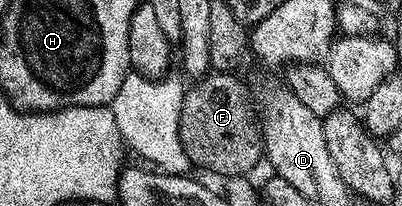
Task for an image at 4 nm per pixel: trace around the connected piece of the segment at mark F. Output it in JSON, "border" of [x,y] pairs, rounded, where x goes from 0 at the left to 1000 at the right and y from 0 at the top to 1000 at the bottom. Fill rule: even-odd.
{"border":[[[522,345],[517,359],[498,374],[488,393],[490,408],[483,427],[473,422],[460,451],[455,476],[455,515],[450,519],[450,549],[445,553],[445,670],[455,689],[455,728],[465,748],[473,801],[488,806],[490,796],[500,816],[512,816],[520,835],[532,835],[540,854],[560,854],[557,864],[577,864],[585,854],[617,859],[619,830],[637,806],[639,791],[652,791],[654,777],[654,665],[649,655],[649,607],[644,597],[642,549],[634,539],[634,505],[619,490],[619,447],[609,432],[604,393],[590,374],[577,345]]]}

